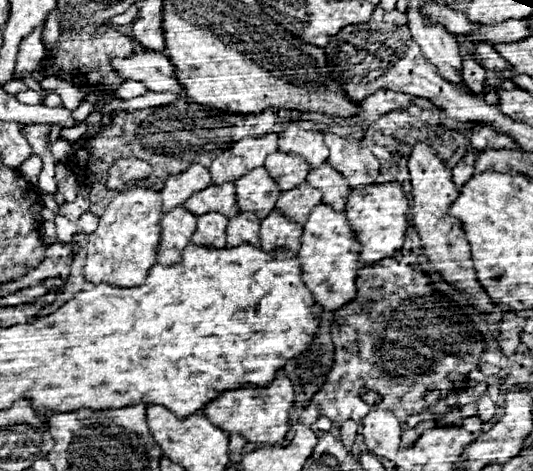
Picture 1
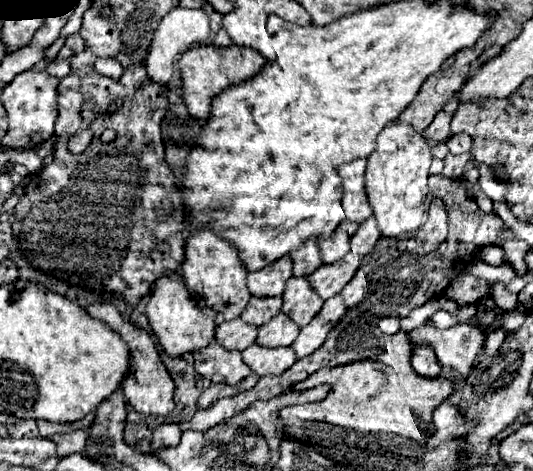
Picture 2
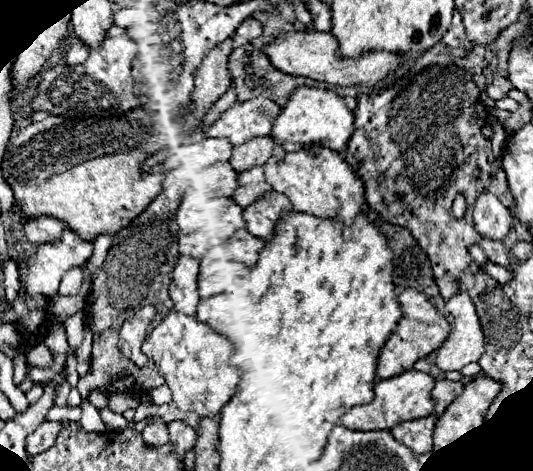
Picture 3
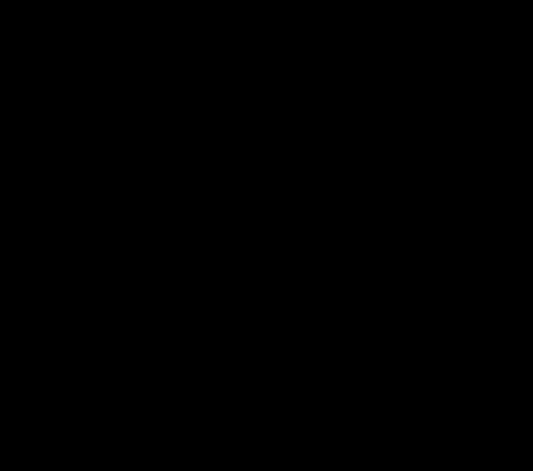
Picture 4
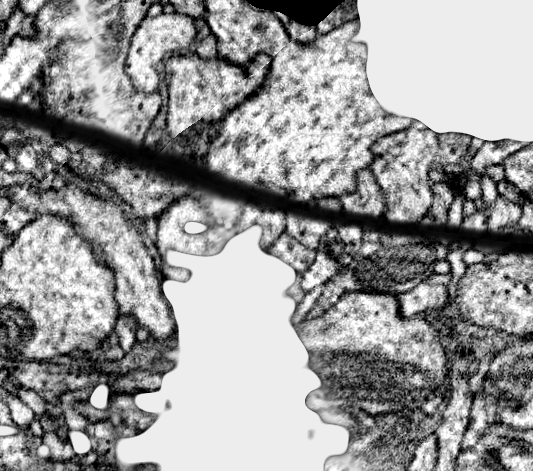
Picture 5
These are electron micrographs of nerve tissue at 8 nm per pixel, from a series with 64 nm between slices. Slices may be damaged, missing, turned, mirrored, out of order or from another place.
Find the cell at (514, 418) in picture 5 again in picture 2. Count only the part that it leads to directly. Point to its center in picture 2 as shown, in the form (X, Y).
(528, 446)

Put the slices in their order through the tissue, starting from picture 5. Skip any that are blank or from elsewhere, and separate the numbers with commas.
5, 1, 3, 2

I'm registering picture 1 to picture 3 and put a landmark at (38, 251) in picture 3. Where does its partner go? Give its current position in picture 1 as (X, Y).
(131, 46)

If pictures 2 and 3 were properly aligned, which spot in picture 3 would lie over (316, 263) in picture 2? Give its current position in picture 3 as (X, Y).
(230, 246)

